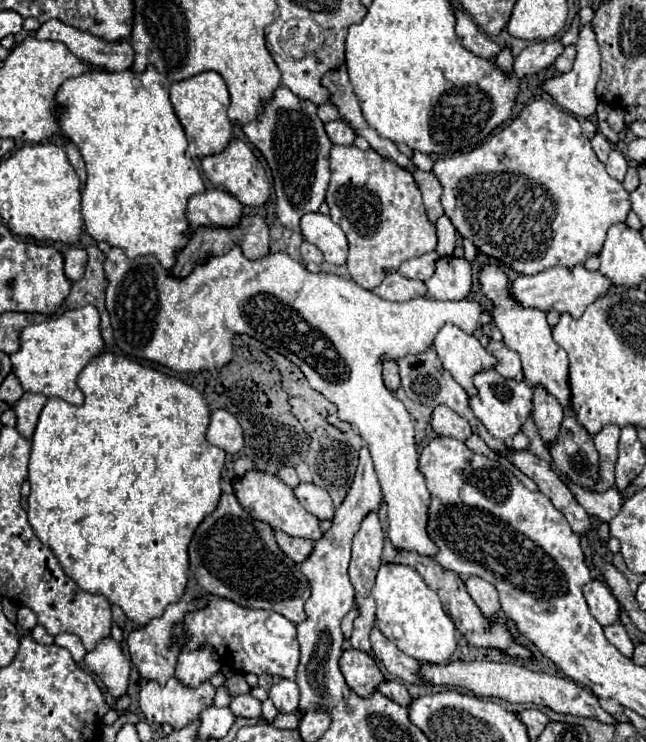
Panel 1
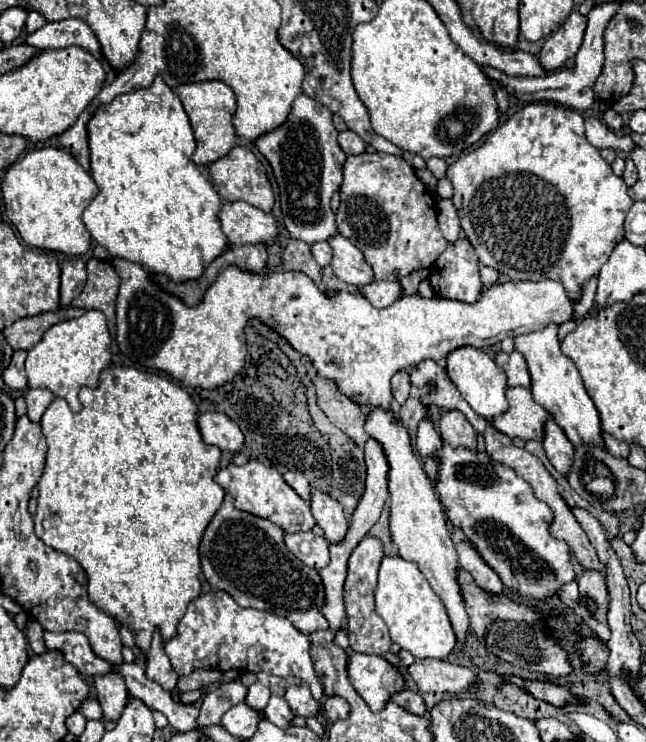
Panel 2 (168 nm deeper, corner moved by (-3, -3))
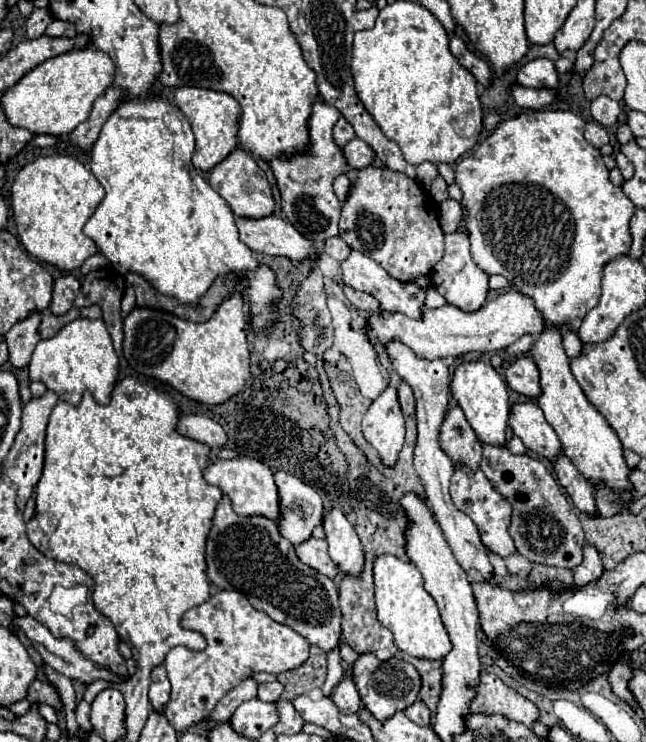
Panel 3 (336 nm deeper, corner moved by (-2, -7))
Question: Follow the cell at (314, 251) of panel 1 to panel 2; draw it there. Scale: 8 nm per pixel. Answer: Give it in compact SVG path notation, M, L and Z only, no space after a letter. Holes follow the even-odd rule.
M315 242L311 246L311 250L313 250L313 256L315 256L319 266L327 266L331 262L331 258L333 258L333 250L331 250L329 242Z

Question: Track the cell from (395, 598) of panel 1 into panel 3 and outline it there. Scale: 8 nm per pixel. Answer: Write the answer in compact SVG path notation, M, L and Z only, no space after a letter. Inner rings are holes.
M390 554L378 556L374 560L374 584L378 620L394 634L394 644L400 652L414 658L442 660L452 650L452 642L440 620L438 606L424 590L422 574L412 562L402 562Z

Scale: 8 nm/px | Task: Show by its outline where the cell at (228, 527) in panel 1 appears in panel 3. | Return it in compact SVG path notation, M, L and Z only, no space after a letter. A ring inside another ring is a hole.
M222 496L206 542L206 564L212 584L244 594L256 610L290 626L310 644L320 646L324 652L338 644L342 614L334 582L296 558L292 544L278 532L276 522L262 516L242 518L232 510L230 498Z

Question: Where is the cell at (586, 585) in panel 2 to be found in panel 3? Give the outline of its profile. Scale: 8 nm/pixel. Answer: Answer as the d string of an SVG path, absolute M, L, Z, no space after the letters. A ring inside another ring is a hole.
M584 546L584 562L574 568L574 576L576 576L576 586L582 588L590 582L596 582L600 576L602 576L604 568L602 568L602 562L600 562L600 554L598 550L594 550L594 546Z

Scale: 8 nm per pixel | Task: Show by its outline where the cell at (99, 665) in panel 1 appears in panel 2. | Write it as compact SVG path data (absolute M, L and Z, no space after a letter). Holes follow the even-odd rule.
M121 674L95 676L95 690L103 710L103 720L117 720L129 698L129 692Z

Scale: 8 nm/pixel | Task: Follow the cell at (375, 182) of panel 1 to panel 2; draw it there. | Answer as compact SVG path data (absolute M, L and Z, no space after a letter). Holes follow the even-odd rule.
M375 152L375 154L359 154L347 156L343 166L343 184L341 184L341 206L337 210L337 228L339 234L351 240L371 264L375 272L375 280L399 280L415 270L429 268L435 258L445 250L447 240L443 238L437 226L437 208L435 198L427 192L423 182L415 176L413 166L391 154Z

